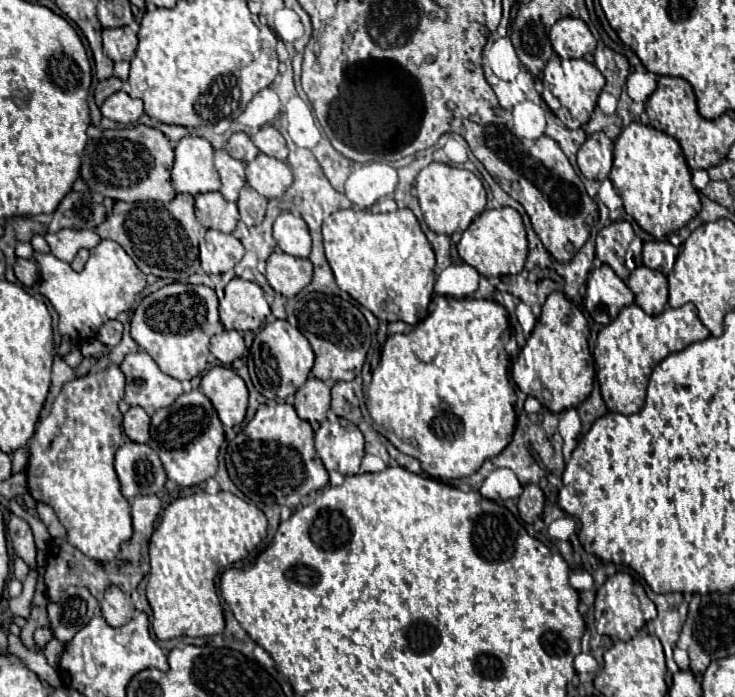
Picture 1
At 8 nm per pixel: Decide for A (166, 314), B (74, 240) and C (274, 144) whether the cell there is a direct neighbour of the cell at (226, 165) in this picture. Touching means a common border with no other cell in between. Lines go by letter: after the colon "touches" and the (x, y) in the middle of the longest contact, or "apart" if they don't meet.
A: apart
B: apart
C: apart

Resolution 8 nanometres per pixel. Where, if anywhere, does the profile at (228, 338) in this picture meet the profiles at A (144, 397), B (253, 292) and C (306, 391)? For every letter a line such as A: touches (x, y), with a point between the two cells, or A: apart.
A: apart
B: touches (234, 329)
C: apart

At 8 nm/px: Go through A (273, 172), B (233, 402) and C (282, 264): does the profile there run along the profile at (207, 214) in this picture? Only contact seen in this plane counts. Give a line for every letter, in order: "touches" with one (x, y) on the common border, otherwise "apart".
A: apart
B: apart
C: apart

